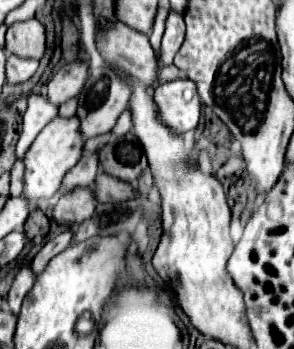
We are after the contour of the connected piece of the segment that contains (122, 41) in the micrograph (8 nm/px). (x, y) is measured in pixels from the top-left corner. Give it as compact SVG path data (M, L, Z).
M106 22L96 32L96 48L108 64L124 68L124 72L132 74L140 84L150 86L156 80L156 54L146 34L122 22Z

